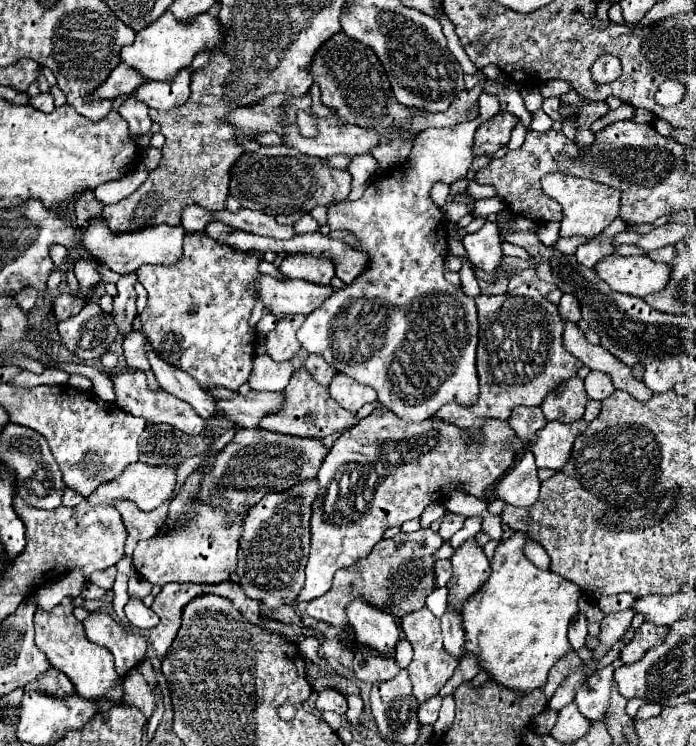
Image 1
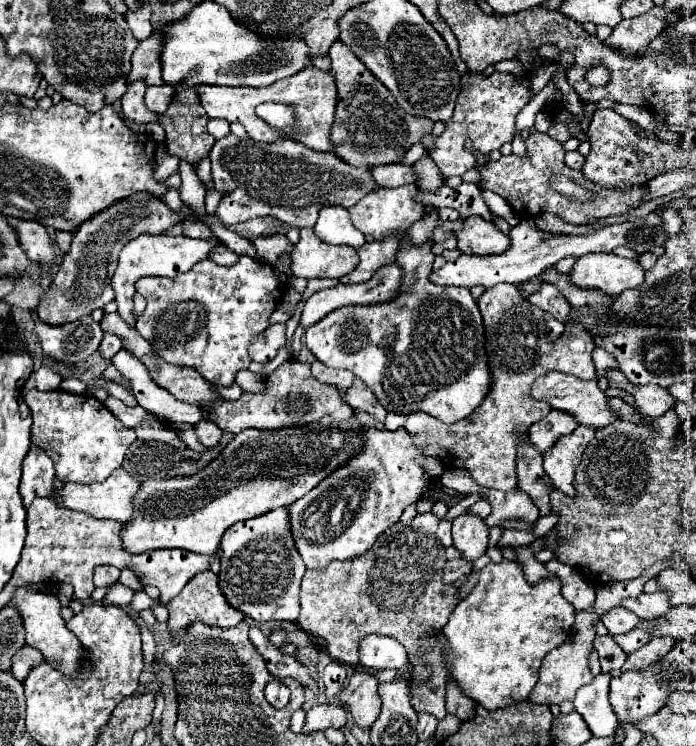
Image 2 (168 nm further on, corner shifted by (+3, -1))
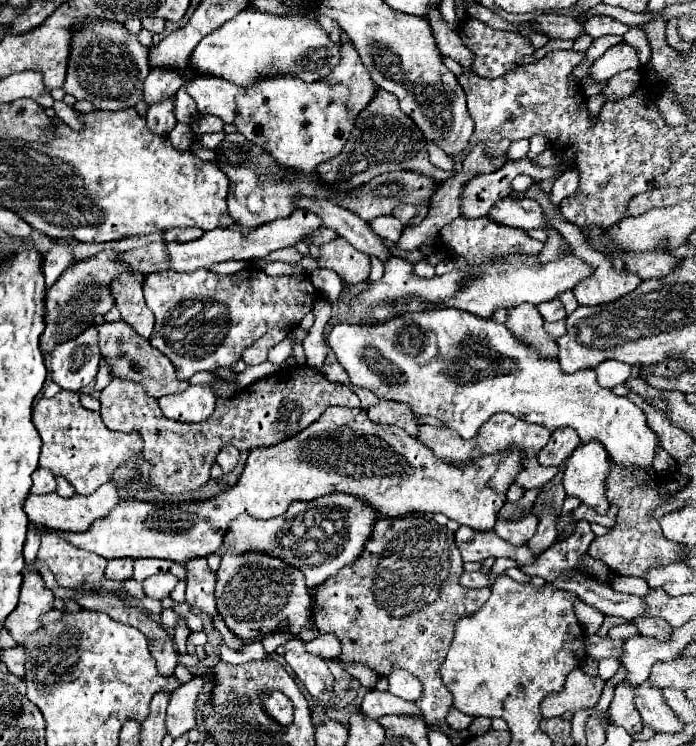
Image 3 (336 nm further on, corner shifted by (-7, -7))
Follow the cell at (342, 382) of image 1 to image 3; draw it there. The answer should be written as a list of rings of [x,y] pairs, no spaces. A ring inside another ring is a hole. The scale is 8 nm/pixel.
[[[380,400],[374,408],[368,410],[370,420],[376,424],[394,424],[398,428],[404,428],[410,436],[418,436],[418,416],[412,412],[408,404],[392,402],[392,400]]]

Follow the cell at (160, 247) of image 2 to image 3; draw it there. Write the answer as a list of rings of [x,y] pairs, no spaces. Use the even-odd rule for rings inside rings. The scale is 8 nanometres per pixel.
[[[296,210],[288,218],[274,220],[270,224],[264,224],[262,228],[254,228],[250,232],[232,232],[232,228],[226,230],[210,230],[204,232],[198,240],[192,242],[170,242],[168,254],[170,254],[170,268],[178,272],[194,272],[198,268],[208,268],[214,262],[226,262],[226,260],[254,260],[254,258],[264,258],[274,250],[294,246],[302,242],[308,234],[314,230],[322,228],[322,220],[308,210]]]

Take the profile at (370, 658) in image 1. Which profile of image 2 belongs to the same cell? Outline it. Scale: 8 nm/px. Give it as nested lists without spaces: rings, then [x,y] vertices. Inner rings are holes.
[[[356,670],[348,686],[340,692],[340,702],[350,710],[358,726],[372,726],[380,714],[378,678],[370,672]]]

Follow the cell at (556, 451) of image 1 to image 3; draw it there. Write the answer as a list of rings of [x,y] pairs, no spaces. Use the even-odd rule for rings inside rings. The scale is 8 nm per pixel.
[[[580,444],[566,460],[562,484],[568,496],[580,498],[584,504],[606,514],[610,502],[606,498],[606,478],[610,474],[610,456],[602,444]]]

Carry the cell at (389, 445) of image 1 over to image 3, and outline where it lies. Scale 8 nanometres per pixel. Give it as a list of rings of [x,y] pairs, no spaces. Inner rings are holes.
[[[334,494],[308,502],[296,500],[284,514],[272,520],[256,520],[244,514],[230,522],[224,542],[216,554],[222,556],[226,550],[232,550],[232,554],[262,552],[276,556],[298,568],[306,578],[306,586],[314,588],[328,580],[328,576],[334,576],[334,572],[338,572],[344,564],[350,564],[356,556],[360,556],[362,546],[370,538],[376,516],[374,508],[362,504],[356,496]]]

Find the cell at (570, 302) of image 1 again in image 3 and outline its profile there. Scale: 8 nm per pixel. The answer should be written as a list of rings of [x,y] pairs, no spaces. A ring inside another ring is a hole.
[[[558,298],[554,300],[548,300],[548,302],[542,302],[536,306],[540,316],[546,320],[546,322],[556,322],[556,320],[564,320],[566,318],[566,312],[564,312],[564,306]]]

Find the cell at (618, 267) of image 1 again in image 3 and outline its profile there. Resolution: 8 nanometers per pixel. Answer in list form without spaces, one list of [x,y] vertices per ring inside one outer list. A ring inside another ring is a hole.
[[[580,234],[568,236],[568,246],[574,252],[584,252],[584,260],[594,266],[594,274],[580,280],[576,284],[574,298],[578,300],[580,306],[596,306],[596,304],[606,304],[612,300],[618,300],[626,296],[628,292],[636,290],[638,284],[642,282],[638,276],[632,276],[630,272],[614,270],[610,260],[600,254],[598,250],[592,250],[592,246],[586,244],[586,240]]]

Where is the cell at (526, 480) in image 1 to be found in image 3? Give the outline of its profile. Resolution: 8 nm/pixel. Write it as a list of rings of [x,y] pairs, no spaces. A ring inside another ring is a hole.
[[[530,514],[520,522],[498,522],[494,526],[494,530],[498,532],[498,536],[502,540],[510,542],[512,546],[522,546],[534,536],[536,526],[538,526],[538,518],[534,514]]]

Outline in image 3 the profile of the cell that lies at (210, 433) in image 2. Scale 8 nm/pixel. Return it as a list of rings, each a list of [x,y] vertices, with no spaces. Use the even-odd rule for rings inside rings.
[[[226,446],[226,448],[222,448],[222,452],[218,454],[216,462],[218,462],[218,464],[220,464],[220,468],[228,474],[228,472],[232,472],[232,470],[236,468],[238,458],[240,458],[238,448],[234,448],[234,446]]]

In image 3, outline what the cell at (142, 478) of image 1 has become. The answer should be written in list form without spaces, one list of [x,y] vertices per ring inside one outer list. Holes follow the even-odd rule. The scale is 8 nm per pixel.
[[[102,484],[102,488],[96,488],[92,494],[74,494],[72,498],[62,498],[56,492],[54,494],[28,494],[24,500],[24,512],[28,516],[30,522],[54,528],[54,530],[62,530],[62,532],[86,532],[90,528],[90,524],[98,518],[98,516],[106,516],[106,512],[110,512],[110,508],[114,508],[114,504],[118,504],[118,490],[114,484]]]

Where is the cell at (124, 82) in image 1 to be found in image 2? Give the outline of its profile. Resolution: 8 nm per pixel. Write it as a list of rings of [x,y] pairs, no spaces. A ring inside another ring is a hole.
[[[156,34],[142,40],[132,54],[128,84],[136,80],[144,80],[148,86],[164,84],[164,80],[160,78],[160,38],[156,38]]]

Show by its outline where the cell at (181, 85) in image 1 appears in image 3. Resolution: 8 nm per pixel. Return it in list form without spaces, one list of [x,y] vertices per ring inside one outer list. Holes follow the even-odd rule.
[[[162,100],[158,104],[152,104],[146,116],[148,128],[156,134],[170,134],[176,126],[176,116],[174,116],[174,102],[172,100]]]

